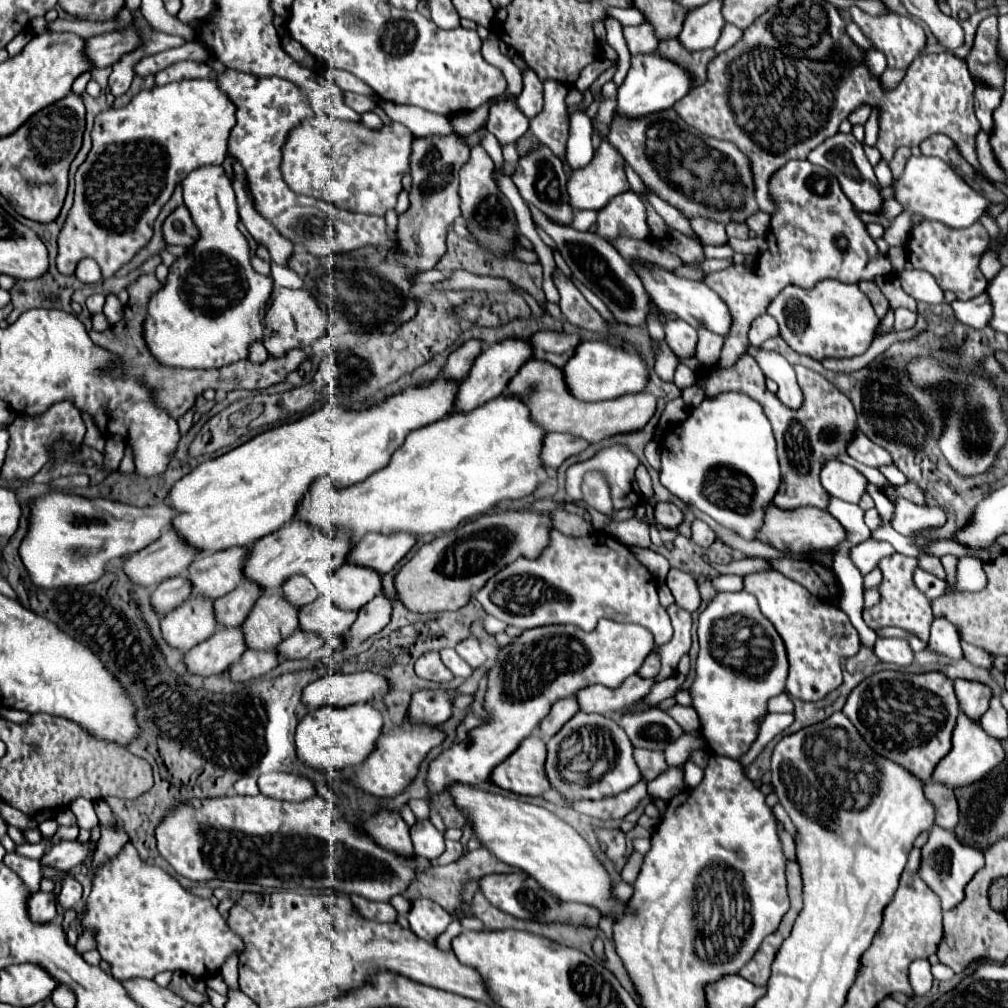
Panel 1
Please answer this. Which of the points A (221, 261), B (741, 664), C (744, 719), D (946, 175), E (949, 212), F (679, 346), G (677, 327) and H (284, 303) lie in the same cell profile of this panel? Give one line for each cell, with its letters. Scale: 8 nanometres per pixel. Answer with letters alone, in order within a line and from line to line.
A
B C
D E
F G
H

